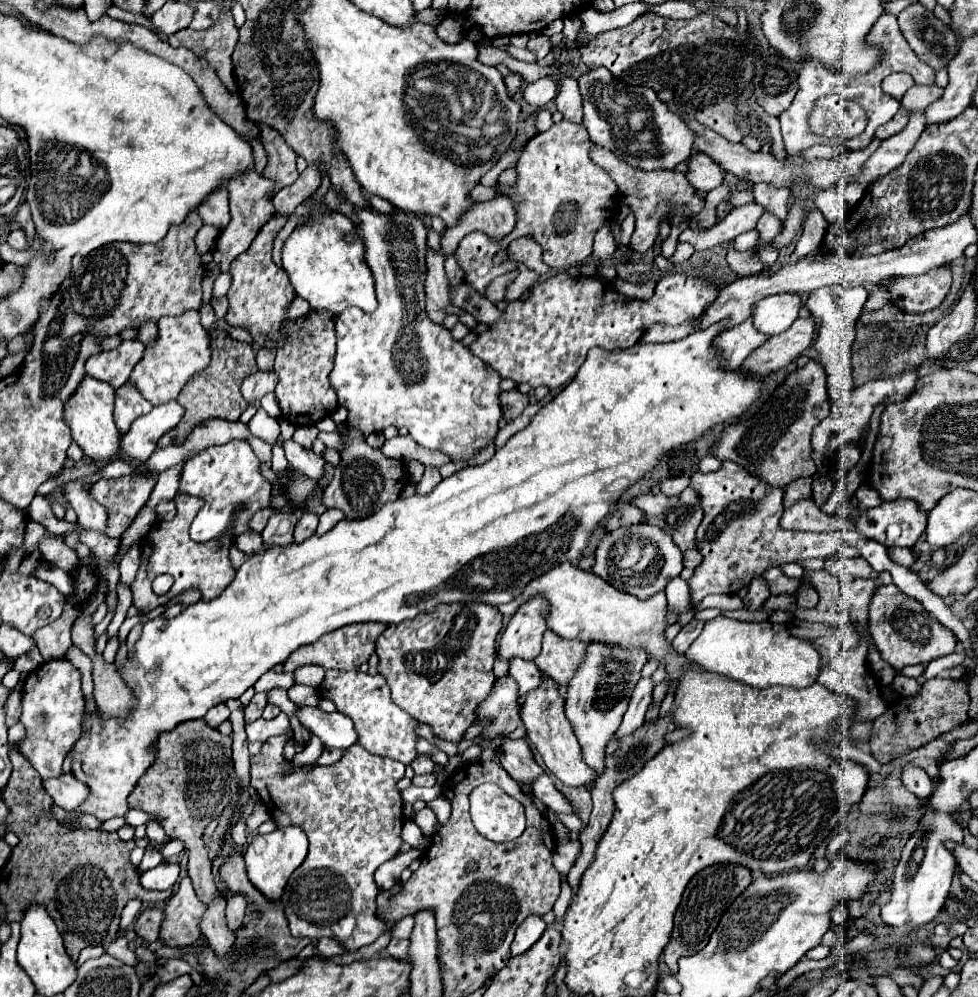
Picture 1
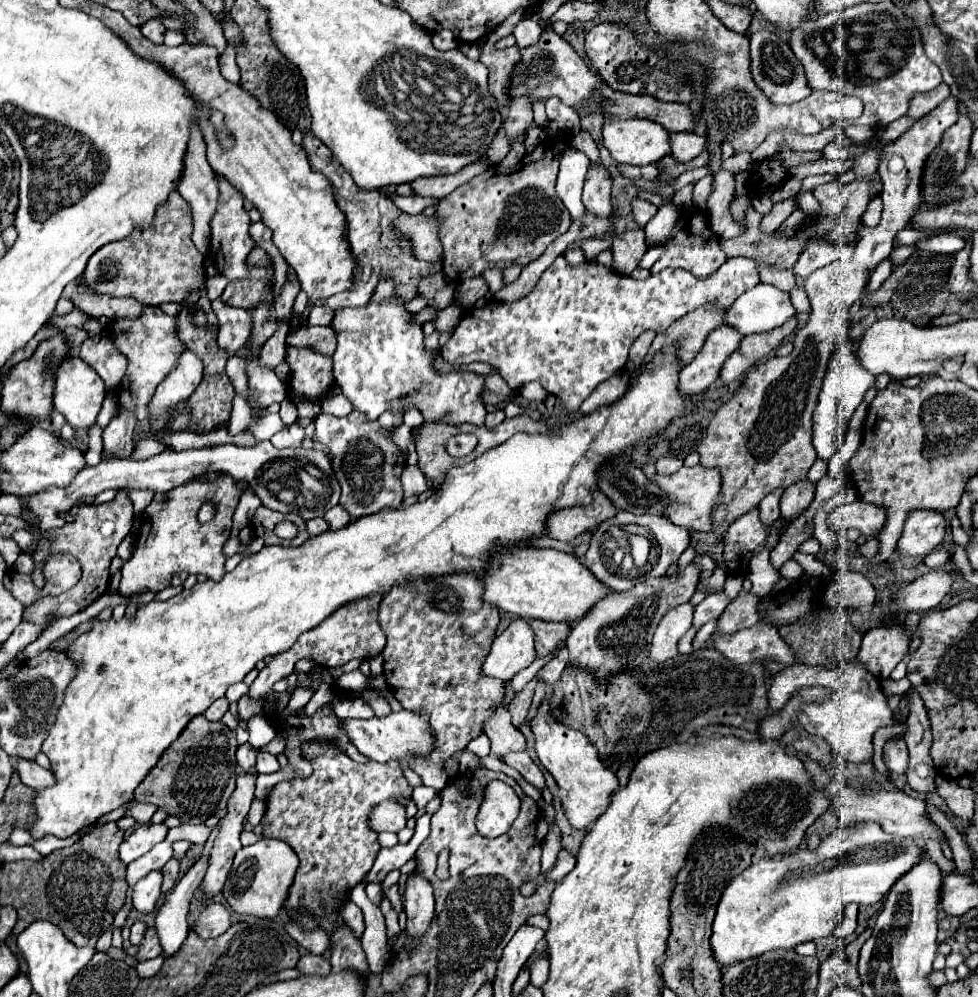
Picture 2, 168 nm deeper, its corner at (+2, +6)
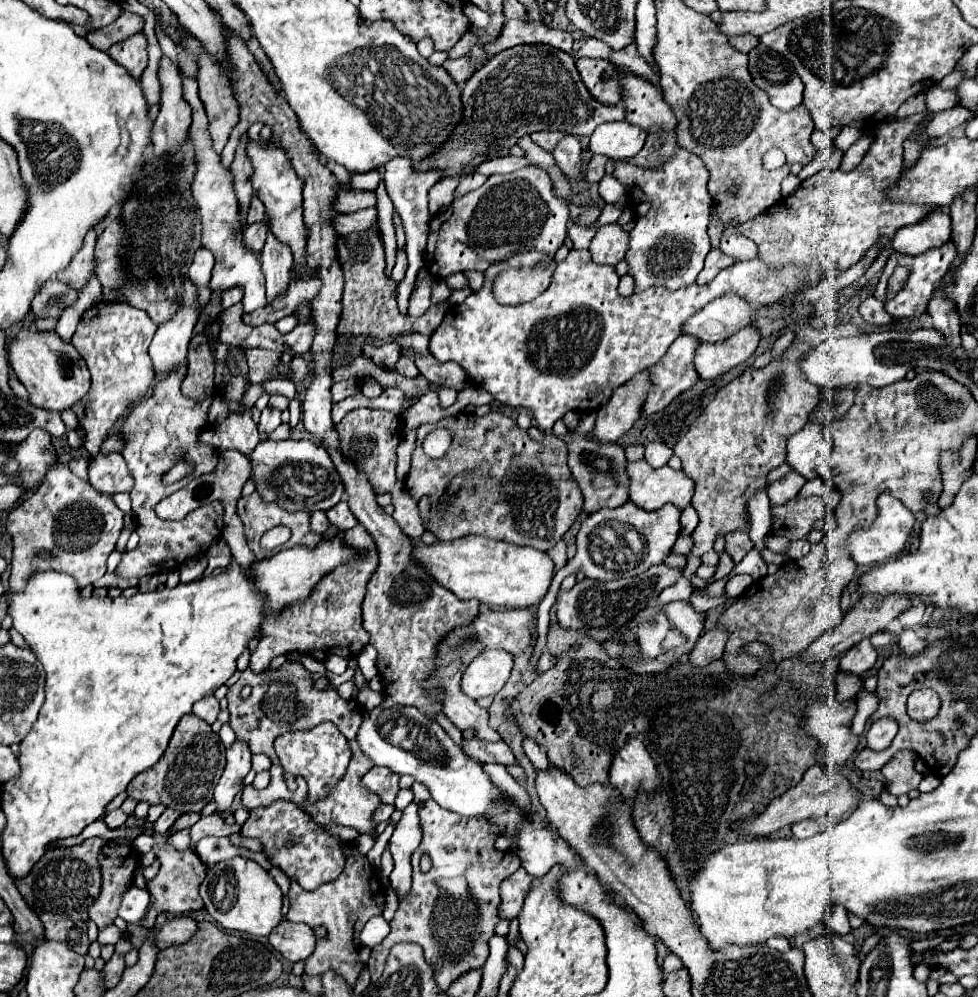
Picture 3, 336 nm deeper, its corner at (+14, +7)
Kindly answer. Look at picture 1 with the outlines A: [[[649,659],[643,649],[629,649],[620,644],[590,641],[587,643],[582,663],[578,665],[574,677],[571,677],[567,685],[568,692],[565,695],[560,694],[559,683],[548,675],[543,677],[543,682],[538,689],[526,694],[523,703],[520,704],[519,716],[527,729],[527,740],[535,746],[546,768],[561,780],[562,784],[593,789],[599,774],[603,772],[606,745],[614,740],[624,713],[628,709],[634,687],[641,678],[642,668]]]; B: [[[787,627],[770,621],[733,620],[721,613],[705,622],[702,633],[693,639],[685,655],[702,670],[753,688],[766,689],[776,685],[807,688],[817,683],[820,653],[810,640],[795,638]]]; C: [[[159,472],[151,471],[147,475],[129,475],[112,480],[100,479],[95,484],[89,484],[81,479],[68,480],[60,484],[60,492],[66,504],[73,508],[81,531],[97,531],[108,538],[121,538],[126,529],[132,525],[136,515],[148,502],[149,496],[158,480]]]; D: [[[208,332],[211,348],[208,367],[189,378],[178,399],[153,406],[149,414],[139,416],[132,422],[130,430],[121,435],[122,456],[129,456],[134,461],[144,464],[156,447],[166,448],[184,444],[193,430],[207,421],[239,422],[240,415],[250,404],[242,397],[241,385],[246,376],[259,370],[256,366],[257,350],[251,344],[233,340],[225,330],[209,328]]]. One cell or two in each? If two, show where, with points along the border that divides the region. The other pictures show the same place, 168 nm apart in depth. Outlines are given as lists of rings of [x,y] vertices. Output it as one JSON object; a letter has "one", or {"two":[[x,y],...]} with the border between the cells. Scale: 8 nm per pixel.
{"A":{"two":[[565,695],[564,713],[581,748],[582,758],[598,775]]},"B":"one","C":{"two":[[91,485],[90,494],[105,510],[106,522],[103,533]]},"D":{"two":[[178,399],[184,407],[183,416],[174,427],[166,431],[159,438],[157,446]]}}

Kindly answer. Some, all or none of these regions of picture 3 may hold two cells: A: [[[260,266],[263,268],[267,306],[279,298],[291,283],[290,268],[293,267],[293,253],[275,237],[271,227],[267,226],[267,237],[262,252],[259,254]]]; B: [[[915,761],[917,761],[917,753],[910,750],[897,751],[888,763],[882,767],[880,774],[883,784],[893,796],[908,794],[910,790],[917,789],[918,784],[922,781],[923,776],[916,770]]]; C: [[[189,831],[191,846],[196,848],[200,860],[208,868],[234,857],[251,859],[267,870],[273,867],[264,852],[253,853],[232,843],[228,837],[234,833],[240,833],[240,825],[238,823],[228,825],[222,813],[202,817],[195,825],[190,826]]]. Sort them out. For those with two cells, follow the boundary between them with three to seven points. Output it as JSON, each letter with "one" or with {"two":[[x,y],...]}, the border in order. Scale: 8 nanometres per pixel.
{"A":"one","B":"one","C":{"two":[[227,837],[204,836],[193,846]]}}

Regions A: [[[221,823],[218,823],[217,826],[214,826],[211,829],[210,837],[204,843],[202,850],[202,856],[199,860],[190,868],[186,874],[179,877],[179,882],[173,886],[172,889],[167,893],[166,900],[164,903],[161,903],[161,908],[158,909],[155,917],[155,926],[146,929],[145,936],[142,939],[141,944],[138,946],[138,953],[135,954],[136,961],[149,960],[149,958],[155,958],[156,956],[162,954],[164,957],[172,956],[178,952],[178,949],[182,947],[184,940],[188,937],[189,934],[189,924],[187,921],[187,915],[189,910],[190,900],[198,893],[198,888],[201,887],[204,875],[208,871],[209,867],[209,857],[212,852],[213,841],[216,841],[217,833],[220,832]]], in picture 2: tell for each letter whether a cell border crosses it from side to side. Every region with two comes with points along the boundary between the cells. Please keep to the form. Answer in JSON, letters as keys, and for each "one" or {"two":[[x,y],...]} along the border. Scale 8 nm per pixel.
{"A":{"two":[[155,926],[159,940],[161,953]]}}

